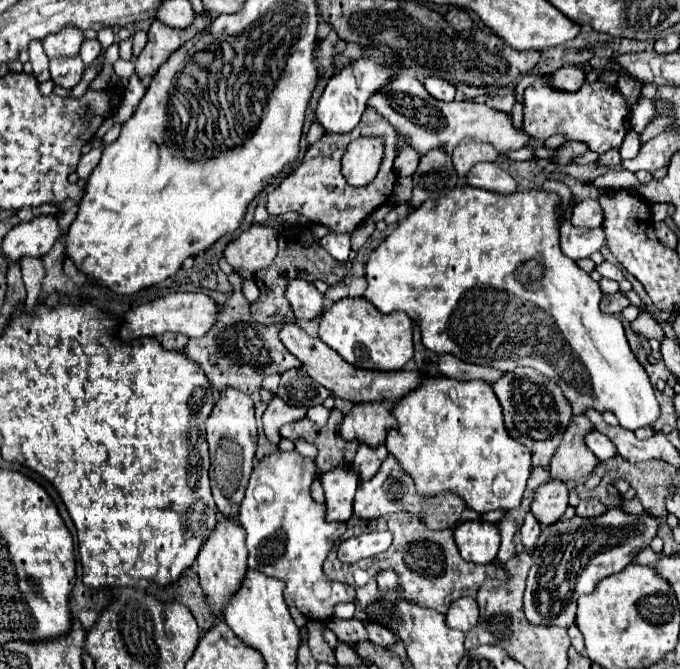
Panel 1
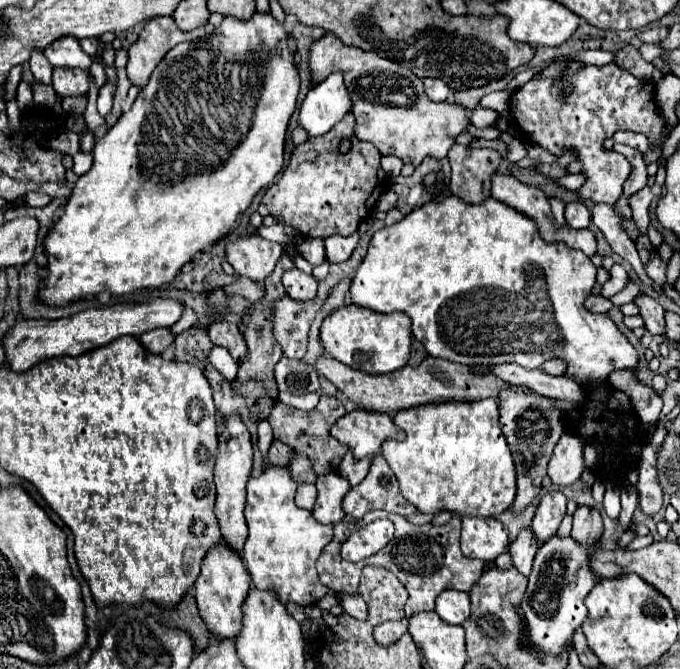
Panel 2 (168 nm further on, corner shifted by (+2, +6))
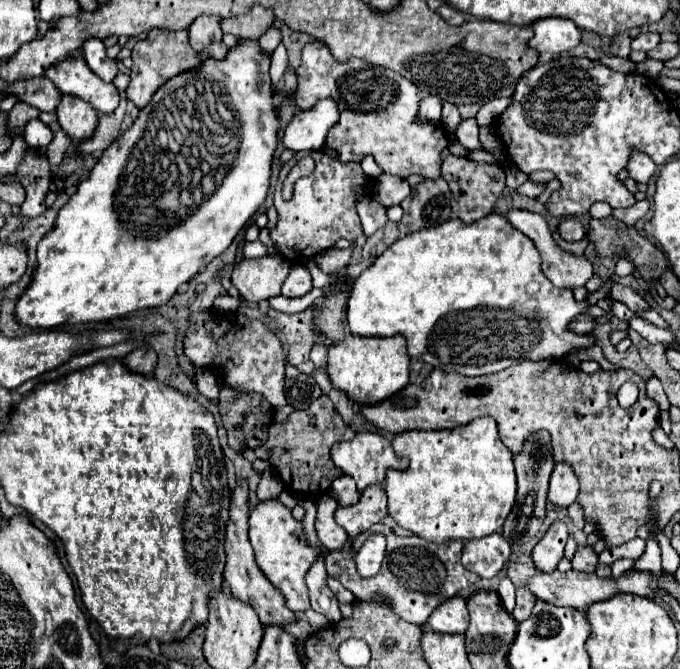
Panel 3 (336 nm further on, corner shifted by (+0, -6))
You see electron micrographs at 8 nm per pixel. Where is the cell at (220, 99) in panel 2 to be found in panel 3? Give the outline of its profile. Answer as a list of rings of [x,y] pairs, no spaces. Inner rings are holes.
[[[240,40],[234,50],[228,52],[228,58],[222,62],[206,60],[204,66],[196,72],[186,72],[180,76],[174,76],[164,84],[152,98],[152,102],[140,110],[140,116],[134,120],[132,128],[126,130],[122,136],[116,138],[100,156],[96,166],[90,170],[88,178],[78,184],[78,190],[70,200],[60,208],[56,226],[38,242],[38,268],[32,278],[32,284],[24,290],[24,294],[18,298],[14,308],[14,318],[22,326],[30,328],[58,328],[64,324],[90,324],[90,322],[108,322],[120,316],[126,316],[134,310],[142,308],[156,308],[166,304],[178,290],[180,284],[188,282],[194,274],[198,274],[204,266],[208,266],[216,256],[220,256],[238,230],[250,220],[250,216],[256,214],[256,210],[262,206],[268,186],[270,186],[270,164],[276,150],[278,140],[278,116],[272,104],[272,82],[268,76],[270,70],[270,56],[260,52],[258,42],[246,42]]]

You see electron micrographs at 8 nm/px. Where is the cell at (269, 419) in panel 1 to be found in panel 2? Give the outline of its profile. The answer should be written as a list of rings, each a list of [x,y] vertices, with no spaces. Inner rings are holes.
[[[260,420],[260,422],[258,422],[258,448],[260,448],[260,452],[262,452],[264,456],[266,456],[266,452],[268,452],[270,442],[272,442],[272,428],[270,428],[268,420]]]

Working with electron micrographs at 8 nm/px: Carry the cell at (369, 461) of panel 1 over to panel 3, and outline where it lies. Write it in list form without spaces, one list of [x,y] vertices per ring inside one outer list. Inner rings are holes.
[[[338,476],[330,488],[330,496],[332,494],[340,506],[352,506],[360,498],[360,492],[356,490],[356,482],[350,476]]]

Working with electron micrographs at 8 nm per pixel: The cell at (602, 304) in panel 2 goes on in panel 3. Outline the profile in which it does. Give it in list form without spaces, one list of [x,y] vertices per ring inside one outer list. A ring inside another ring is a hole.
[[[578,314],[568,324],[568,330],[572,330],[574,334],[590,334],[594,330],[594,318],[590,318],[588,314]]]

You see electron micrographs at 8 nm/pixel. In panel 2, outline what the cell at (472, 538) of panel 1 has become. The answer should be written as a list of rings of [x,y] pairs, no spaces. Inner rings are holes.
[[[464,516],[460,532],[462,554],[482,562],[494,562],[508,548],[508,528],[496,518]]]

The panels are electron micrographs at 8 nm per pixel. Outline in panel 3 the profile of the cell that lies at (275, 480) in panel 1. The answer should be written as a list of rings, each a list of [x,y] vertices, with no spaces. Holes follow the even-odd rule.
[[[278,500],[260,502],[250,512],[250,542],[256,552],[256,562],[260,570],[266,574],[266,578],[284,592],[288,600],[288,608],[294,608],[294,612],[306,612],[310,608],[308,588],[304,582],[306,572],[310,570],[316,556],[322,552],[320,548],[310,548],[304,536],[302,522],[296,522],[290,514],[290,508],[286,508]]]

